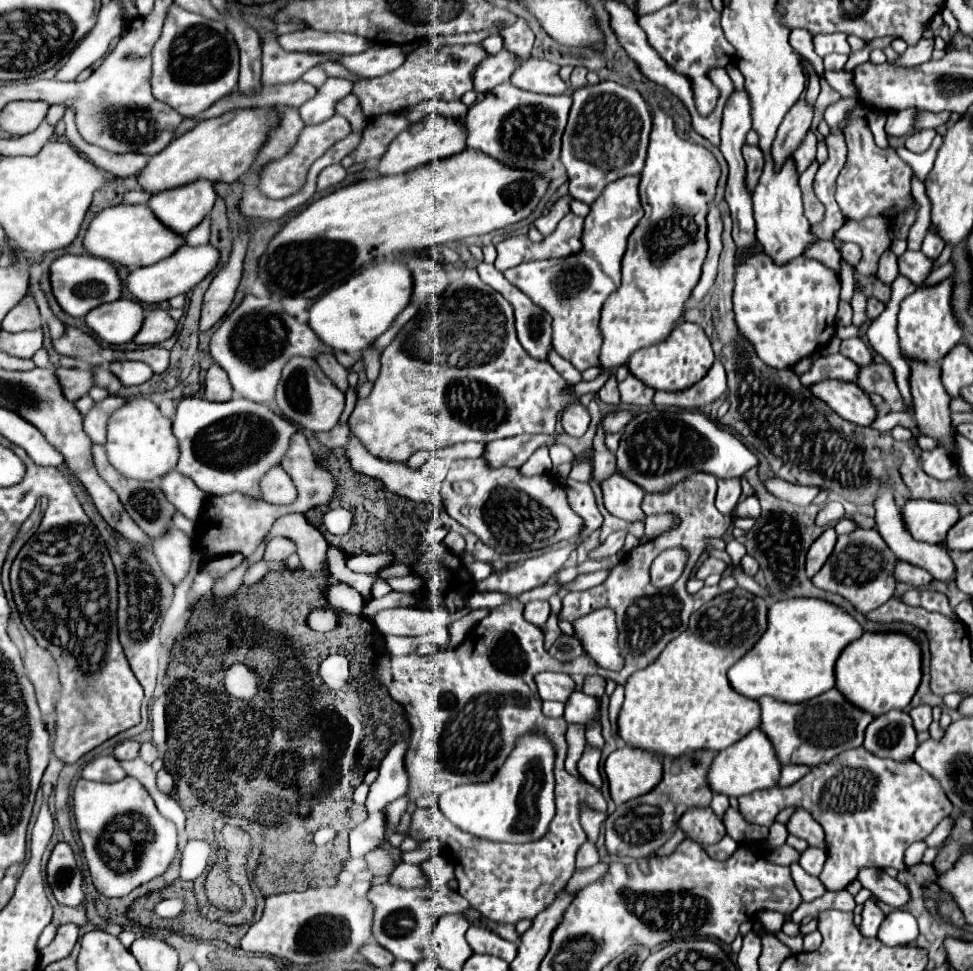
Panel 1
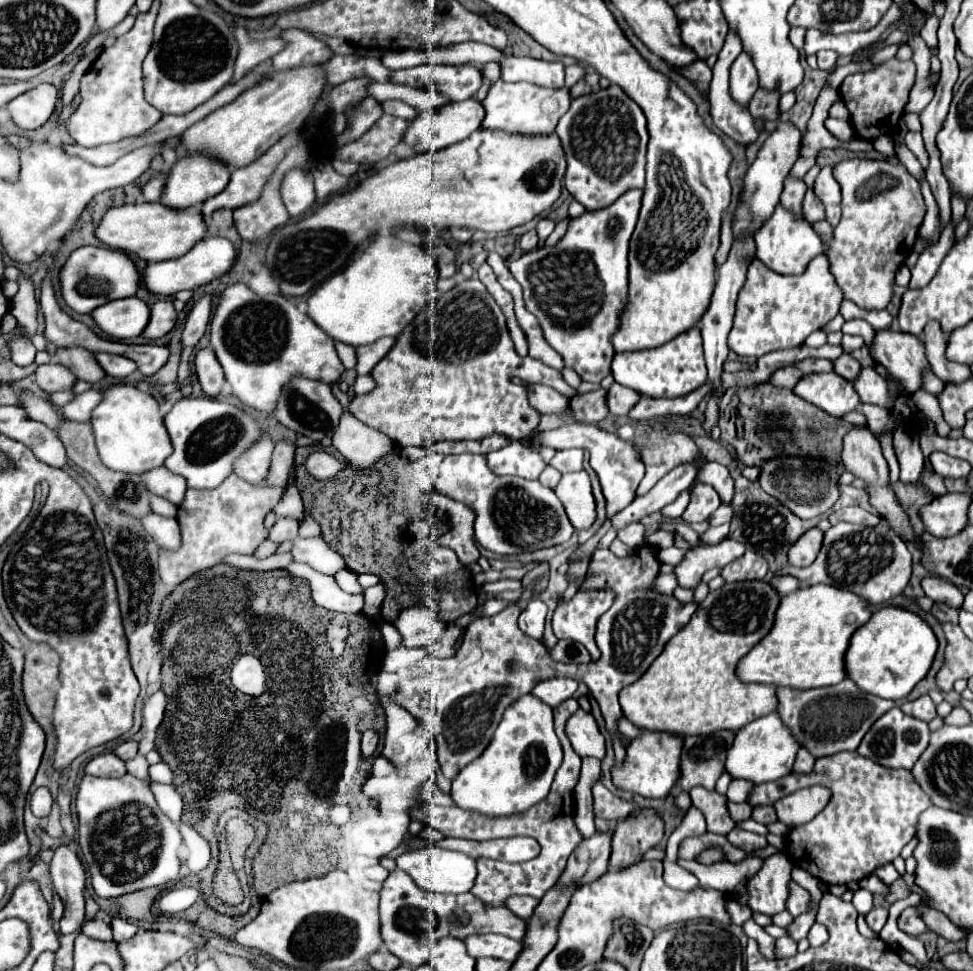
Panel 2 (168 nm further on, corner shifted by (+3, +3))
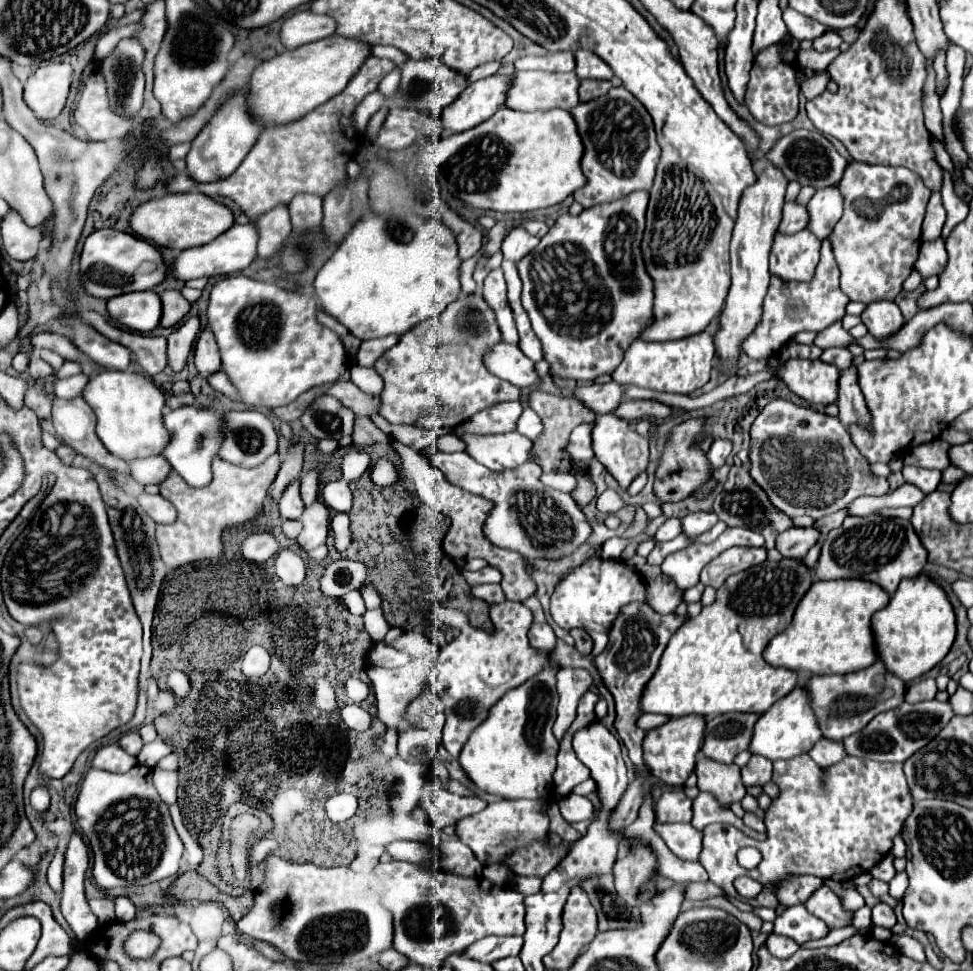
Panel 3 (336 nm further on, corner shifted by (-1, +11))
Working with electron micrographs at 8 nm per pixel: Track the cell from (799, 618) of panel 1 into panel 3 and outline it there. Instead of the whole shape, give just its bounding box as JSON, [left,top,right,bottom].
[763,579,889,675]

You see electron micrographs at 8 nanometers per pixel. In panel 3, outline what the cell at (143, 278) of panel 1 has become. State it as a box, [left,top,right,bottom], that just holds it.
[171,223,257,281]

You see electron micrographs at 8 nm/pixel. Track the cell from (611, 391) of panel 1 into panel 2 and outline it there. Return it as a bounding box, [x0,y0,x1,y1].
[569,389,609,423]

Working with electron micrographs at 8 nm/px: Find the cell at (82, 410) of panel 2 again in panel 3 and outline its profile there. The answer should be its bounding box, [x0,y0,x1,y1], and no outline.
[53,373,89,399]

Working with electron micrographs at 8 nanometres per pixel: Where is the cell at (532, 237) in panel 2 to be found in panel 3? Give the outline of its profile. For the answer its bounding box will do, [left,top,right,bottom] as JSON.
[501,227,539,263]

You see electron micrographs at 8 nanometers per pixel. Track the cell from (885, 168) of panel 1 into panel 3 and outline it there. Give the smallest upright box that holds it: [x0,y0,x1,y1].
[829,161,931,301]

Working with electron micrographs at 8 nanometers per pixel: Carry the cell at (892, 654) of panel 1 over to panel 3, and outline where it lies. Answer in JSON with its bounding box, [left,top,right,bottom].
[871,575,955,683]

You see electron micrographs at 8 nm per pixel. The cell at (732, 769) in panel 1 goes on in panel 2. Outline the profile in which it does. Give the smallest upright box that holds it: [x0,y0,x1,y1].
[725,711,801,785]

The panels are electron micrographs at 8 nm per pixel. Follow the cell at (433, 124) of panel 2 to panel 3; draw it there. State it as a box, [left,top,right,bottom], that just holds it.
[441,75,511,133]

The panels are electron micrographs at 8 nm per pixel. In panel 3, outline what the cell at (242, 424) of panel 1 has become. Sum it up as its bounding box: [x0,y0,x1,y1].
[163,405,225,487]

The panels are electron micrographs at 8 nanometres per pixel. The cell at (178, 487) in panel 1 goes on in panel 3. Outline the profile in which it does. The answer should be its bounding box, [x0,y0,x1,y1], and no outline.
[129,455,171,485]

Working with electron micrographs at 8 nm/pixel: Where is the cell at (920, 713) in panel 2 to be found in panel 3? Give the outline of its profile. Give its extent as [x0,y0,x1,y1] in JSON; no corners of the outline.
[905,679,937,703]

